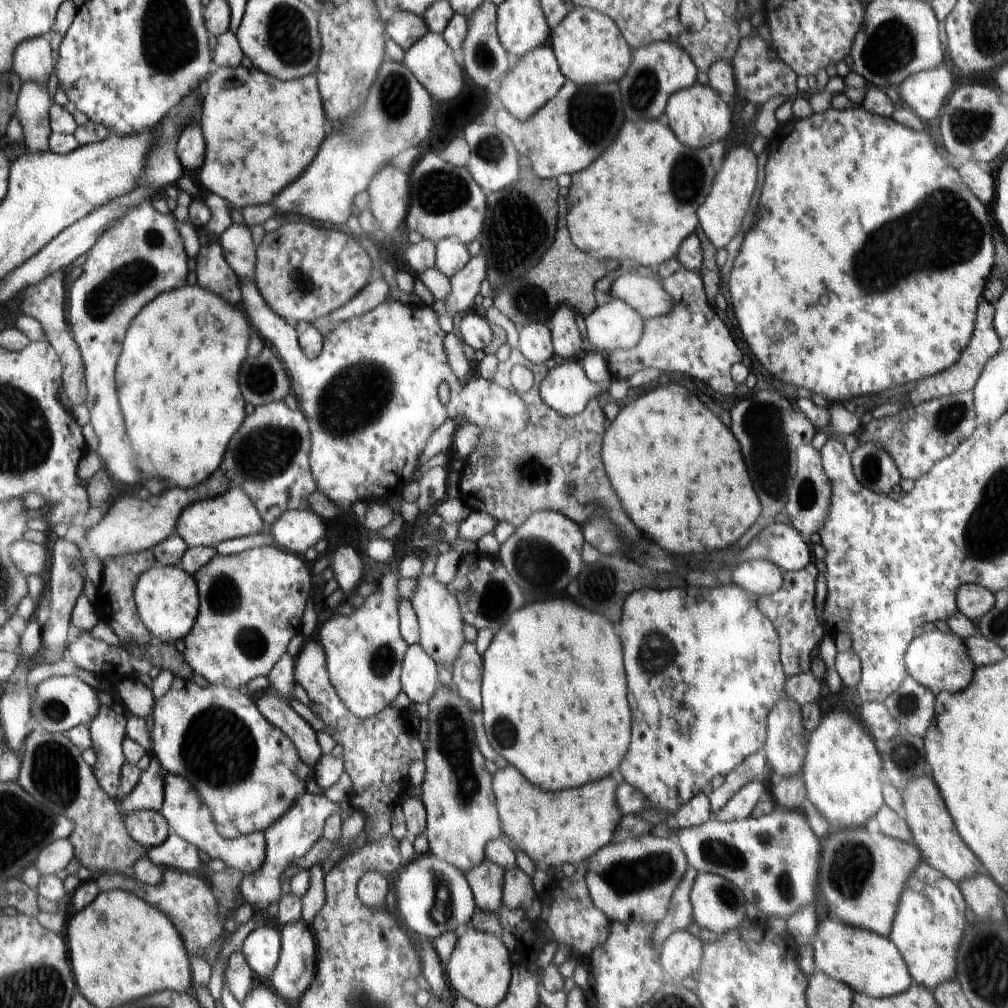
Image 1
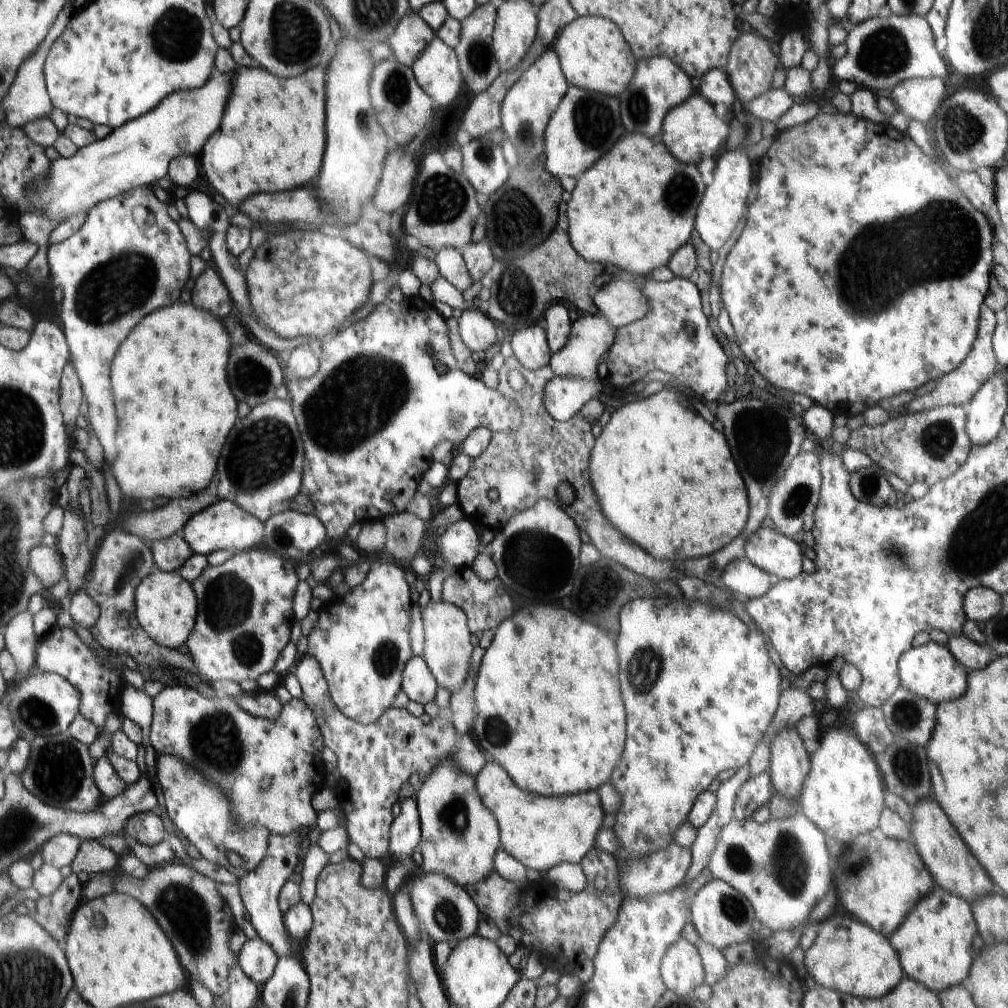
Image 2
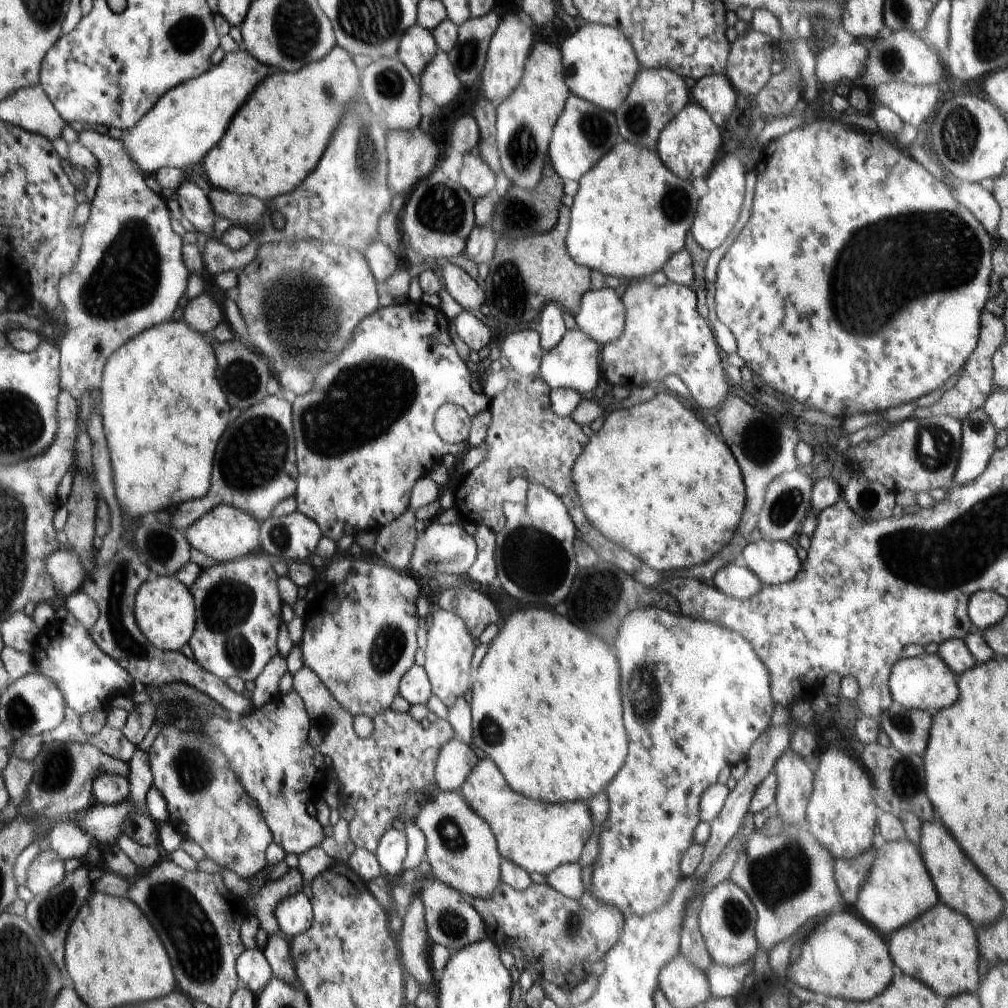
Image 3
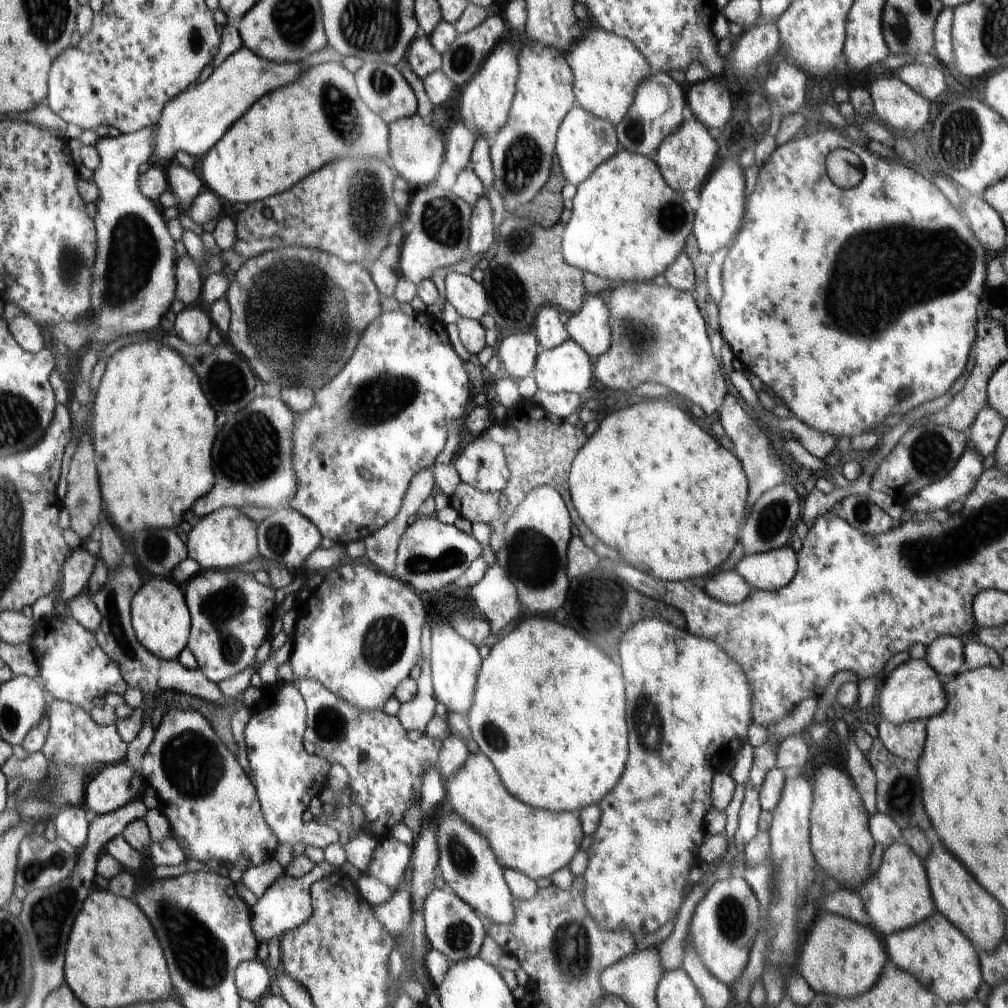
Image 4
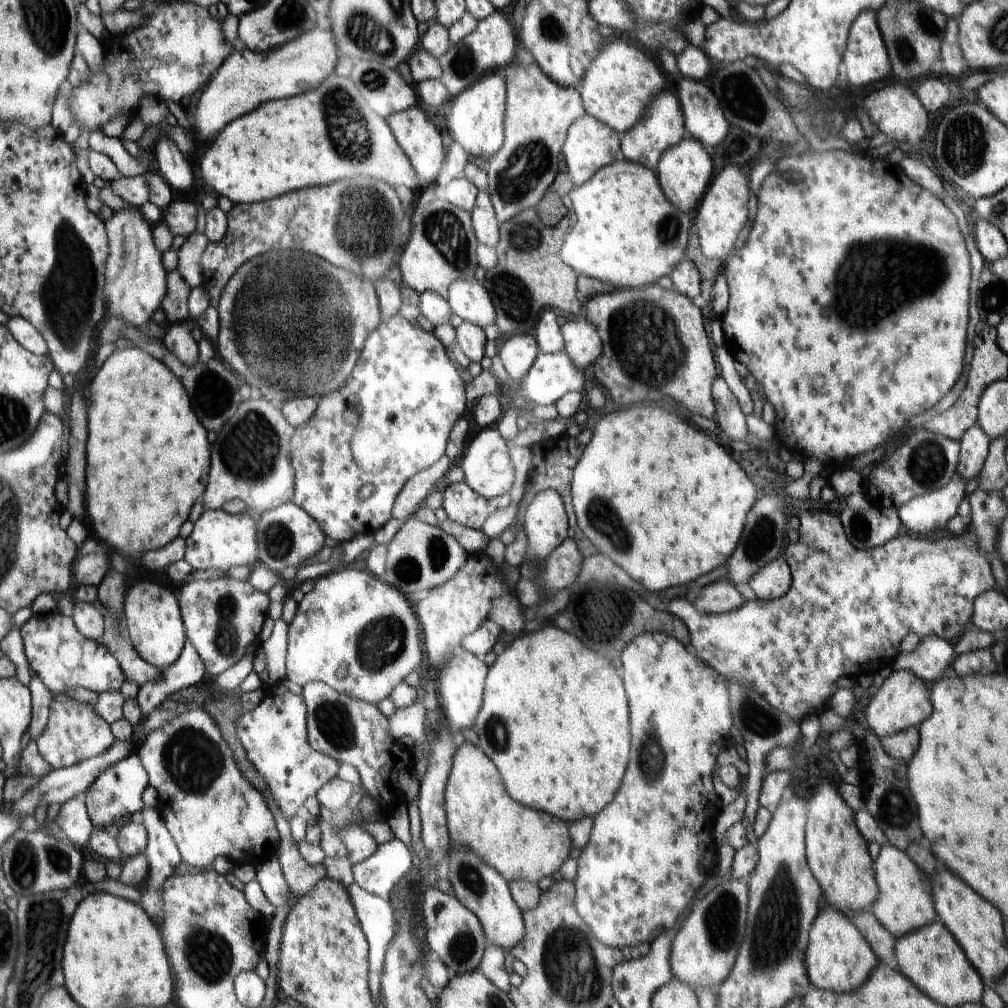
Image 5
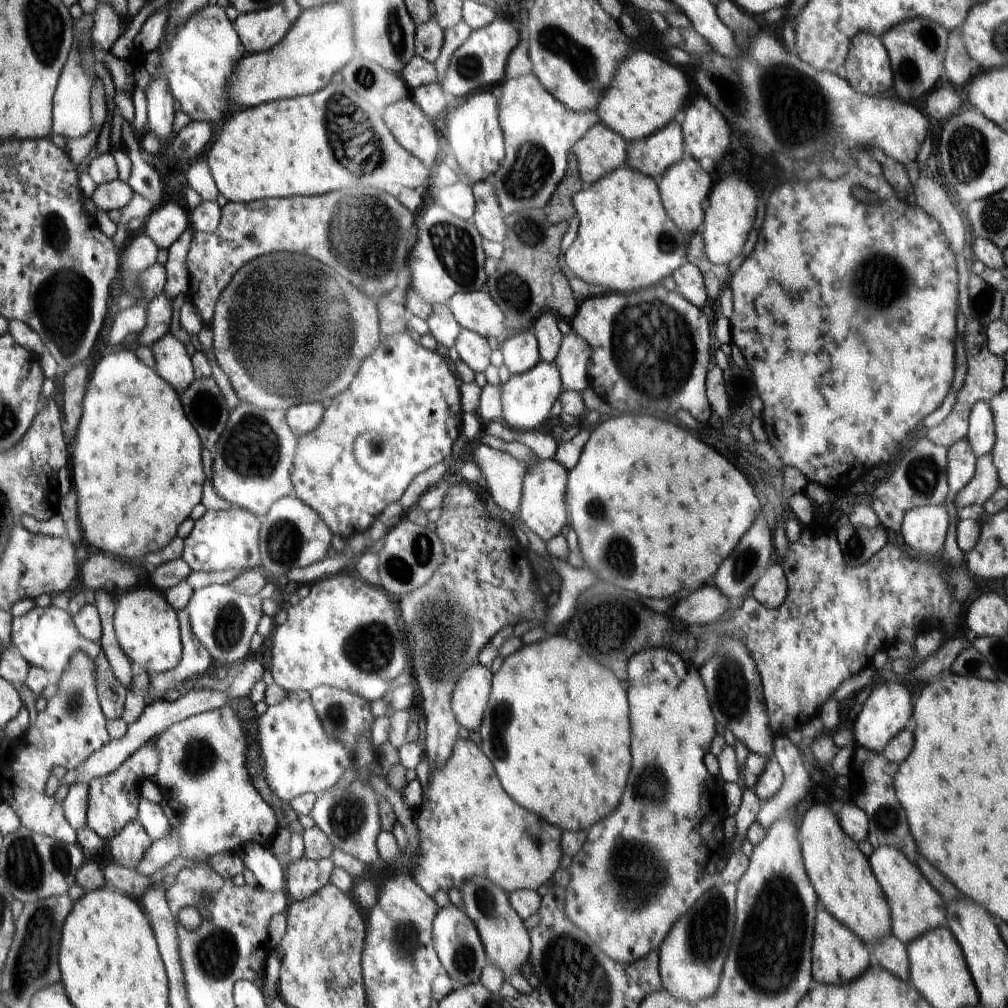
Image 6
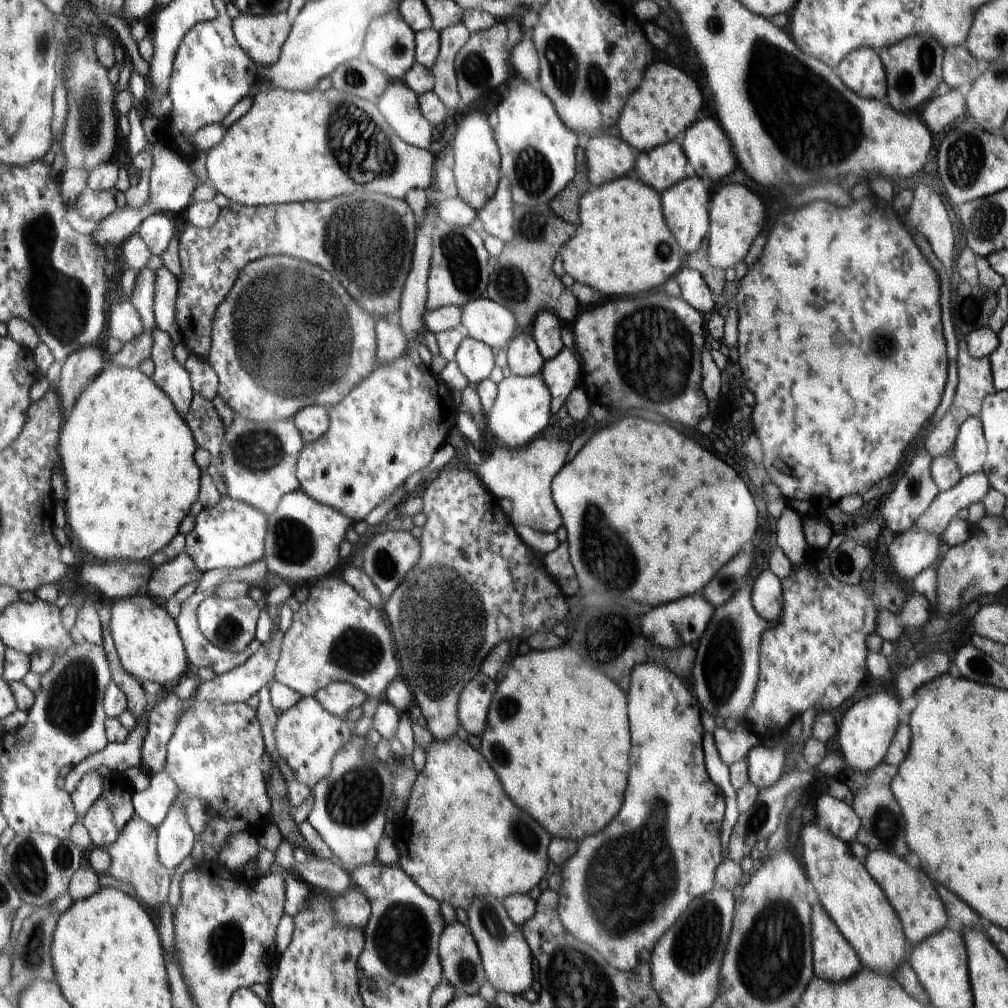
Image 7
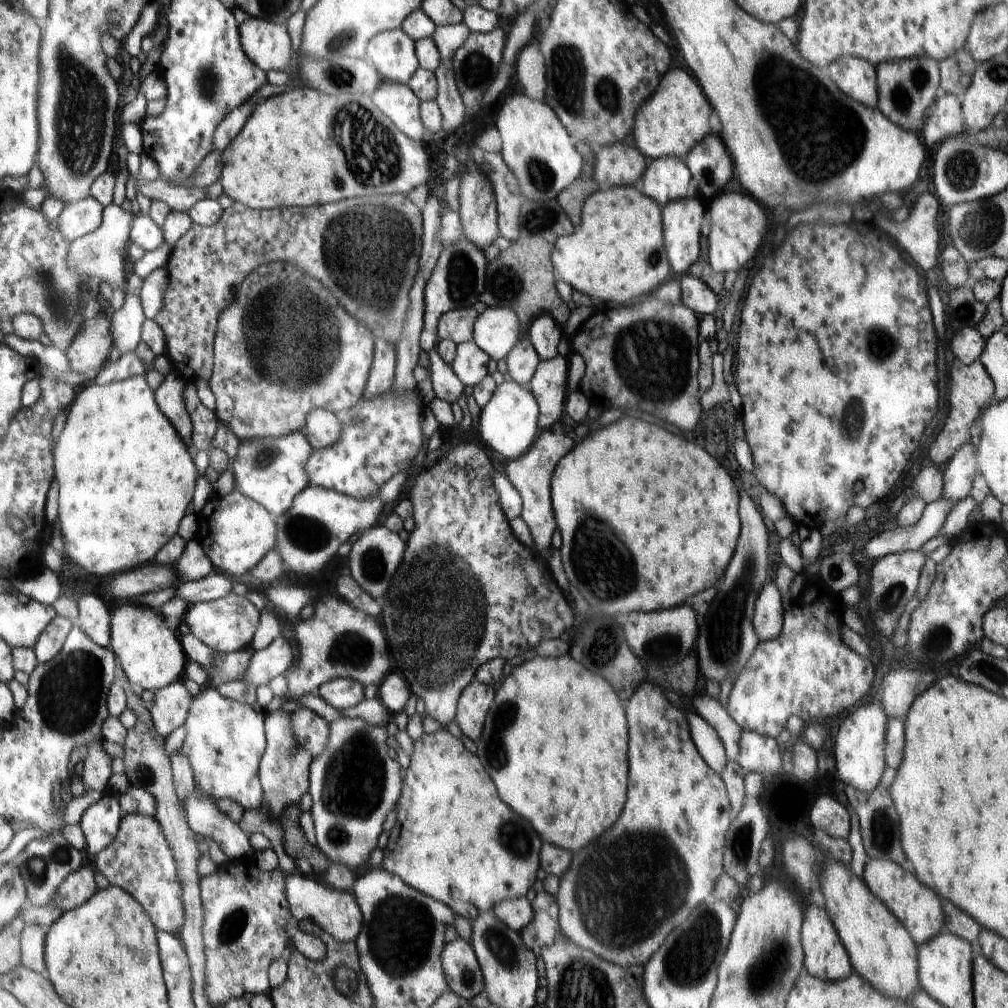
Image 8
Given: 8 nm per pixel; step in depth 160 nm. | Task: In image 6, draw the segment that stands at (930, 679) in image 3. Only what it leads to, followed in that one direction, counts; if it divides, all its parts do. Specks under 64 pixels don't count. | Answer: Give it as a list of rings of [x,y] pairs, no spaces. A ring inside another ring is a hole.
[[[900,680],[886,681],[880,684],[868,696],[862,710],[858,712],[853,720],[853,734],[855,736],[855,746],[860,746],[871,750],[873,753],[882,753],[886,746],[896,738],[913,716],[912,700],[910,692]]]

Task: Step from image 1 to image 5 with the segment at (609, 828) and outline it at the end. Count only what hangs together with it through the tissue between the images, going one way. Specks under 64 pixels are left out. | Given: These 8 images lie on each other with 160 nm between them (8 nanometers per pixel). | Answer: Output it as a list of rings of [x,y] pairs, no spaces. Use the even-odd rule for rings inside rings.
[[[470,741],[461,744],[454,756],[448,786],[445,787],[445,811],[448,817],[450,850],[468,849],[474,852],[487,865],[497,869],[507,882],[523,880],[536,884],[546,876],[553,876],[560,866],[564,866],[562,862],[569,858],[573,846],[568,823],[547,812],[539,812],[515,801],[504,790],[497,765],[483,749],[472,746]]]

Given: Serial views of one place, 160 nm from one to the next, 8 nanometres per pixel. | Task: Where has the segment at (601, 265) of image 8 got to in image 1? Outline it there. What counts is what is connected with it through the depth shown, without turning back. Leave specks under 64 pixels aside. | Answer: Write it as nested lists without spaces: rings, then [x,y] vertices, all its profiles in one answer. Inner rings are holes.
[[[626,122],[626,128],[622,128],[622,136],[618,136],[618,144],[614,144],[614,148],[610,148],[610,152],[606,152],[606,156],[602,156],[602,160],[594,164],[594,168],[571,174],[569,193],[565,198],[570,238],[582,252],[589,253],[598,260],[620,261],[622,257],[630,258],[641,265],[657,269],[662,262],[676,257],[681,244],[696,230],[696,210],[700,210],[700,204],[708,198],[714,179],[714,168],[704,148],[700,150],[684,146],[676,140],[672,129],[660,122]]]

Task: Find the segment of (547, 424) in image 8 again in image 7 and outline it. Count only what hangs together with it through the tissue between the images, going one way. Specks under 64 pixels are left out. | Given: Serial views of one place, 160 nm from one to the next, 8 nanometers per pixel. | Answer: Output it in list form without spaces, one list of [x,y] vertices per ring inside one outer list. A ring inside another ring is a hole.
[[[564,347],[554,358],[545,361],[545,366],[540,372],[552,397],[550,403],[552,415],[562,408],[564,400],[569,398],[568,394],[572,394],[572,388],[576,386],[580,366],[578,366],[578,360],[572,351],[574,350]]]

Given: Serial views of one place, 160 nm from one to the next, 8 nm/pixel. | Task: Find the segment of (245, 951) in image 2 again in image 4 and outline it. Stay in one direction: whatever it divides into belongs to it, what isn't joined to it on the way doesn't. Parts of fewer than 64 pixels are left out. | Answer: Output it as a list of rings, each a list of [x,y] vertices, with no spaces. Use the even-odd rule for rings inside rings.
[[[246,961],[236,970],[237,991],[242,999],[257,1004],[261,996],[267,994],[271,982],[271,976],[265,965],[258,961]]]

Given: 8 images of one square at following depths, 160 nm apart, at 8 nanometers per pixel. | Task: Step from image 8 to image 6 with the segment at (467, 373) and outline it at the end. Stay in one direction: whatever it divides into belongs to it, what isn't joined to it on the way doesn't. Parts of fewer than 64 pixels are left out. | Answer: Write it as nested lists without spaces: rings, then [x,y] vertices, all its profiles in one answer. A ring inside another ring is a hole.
[[[460,329],[460,334],[455,342],[459,359],[475,374],[484,372],[490,366],[492,350],[490,350],[486,339],[486,337],[482,338],[478,333],[468,329]]]

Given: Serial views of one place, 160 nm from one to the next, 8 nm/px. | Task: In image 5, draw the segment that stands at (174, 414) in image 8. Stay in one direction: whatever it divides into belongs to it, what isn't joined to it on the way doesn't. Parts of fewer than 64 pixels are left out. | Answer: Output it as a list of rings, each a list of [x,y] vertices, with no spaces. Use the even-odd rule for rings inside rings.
[[[185,323],[168,325],[162,342],[180,365],[193,365],[199,361],[199,343],[192,337],[192,329],[186,329]]]

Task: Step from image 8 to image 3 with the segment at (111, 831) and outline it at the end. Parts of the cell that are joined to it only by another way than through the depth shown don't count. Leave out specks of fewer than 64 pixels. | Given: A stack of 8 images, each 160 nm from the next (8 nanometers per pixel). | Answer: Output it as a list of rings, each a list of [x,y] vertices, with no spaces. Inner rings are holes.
[[[105,773],[97,776],[94,783],[95,802],[100,805],[112,805],[124,803],[132,794],[132,785],[128,777]]]

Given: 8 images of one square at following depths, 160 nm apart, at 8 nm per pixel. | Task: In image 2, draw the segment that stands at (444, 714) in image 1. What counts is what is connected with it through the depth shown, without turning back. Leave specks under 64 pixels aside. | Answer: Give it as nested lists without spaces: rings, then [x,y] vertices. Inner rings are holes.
[[[449,758],[423,781],[415,796],[421,832],[418,849],[423,856],[423,863],[417,871],[419,876],[442,874],[463,887],[486,880],[496,870],[495,856],[501,843],[501,830],[498,830],[497,817],[477,793],[475,778],[463,775],[453,763],[453,758]]]

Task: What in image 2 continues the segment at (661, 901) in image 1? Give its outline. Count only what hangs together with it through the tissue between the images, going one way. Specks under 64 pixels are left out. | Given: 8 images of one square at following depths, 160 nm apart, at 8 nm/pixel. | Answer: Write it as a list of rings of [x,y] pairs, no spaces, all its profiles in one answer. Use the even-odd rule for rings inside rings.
[[[676,843],[658,851],[641,861],[620,861],[619,883],[624,896],[647,897],[661,892],[670,892],[682,881],[692,864],[692,849],[679,846]]]

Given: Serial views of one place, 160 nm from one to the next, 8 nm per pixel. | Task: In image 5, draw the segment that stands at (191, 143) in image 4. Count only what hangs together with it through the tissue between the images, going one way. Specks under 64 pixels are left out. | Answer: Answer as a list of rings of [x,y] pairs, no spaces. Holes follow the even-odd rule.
[[[317,26],[298,35],[293,41],[266,52],[252,52],[241,46],[216,72],[216,76],[212,78],[209,86],[202,92],[197,105],[192,108],[190,113],[192,126],[197,129],[198,137],[202,137],[204,142],[209,143],[230,122],[256,110],[262,103],[289,99],[320,87],[322,82],[334,74],[334,68],[340,56],[343,55],[342,52],[339,52],[333,32],[330,29],[321,29]]]

